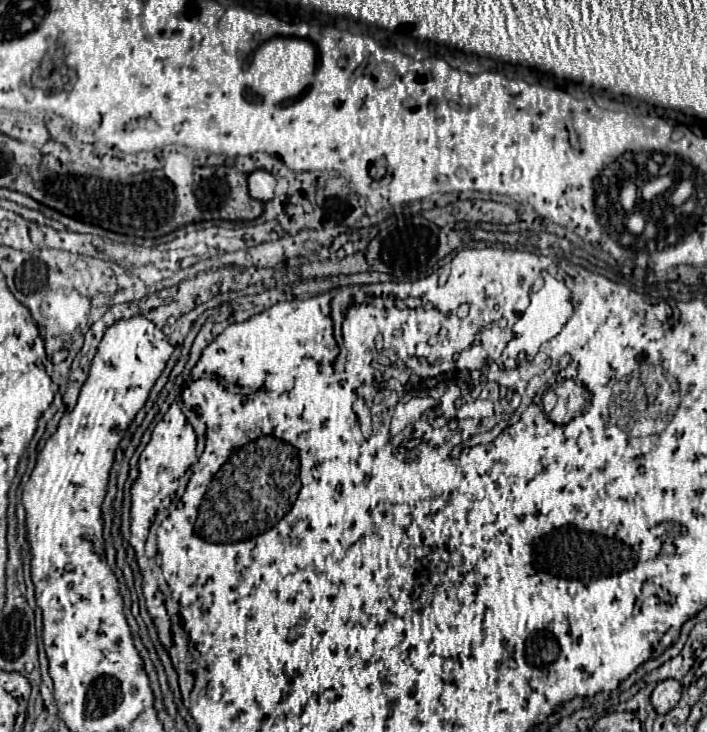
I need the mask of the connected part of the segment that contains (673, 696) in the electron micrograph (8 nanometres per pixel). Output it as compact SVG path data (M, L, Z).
M678 680L658 682L654 692L652 692L652 706L654 706L654 710L658 714L670 712L678 704L680 694L682 694L682 684Z

